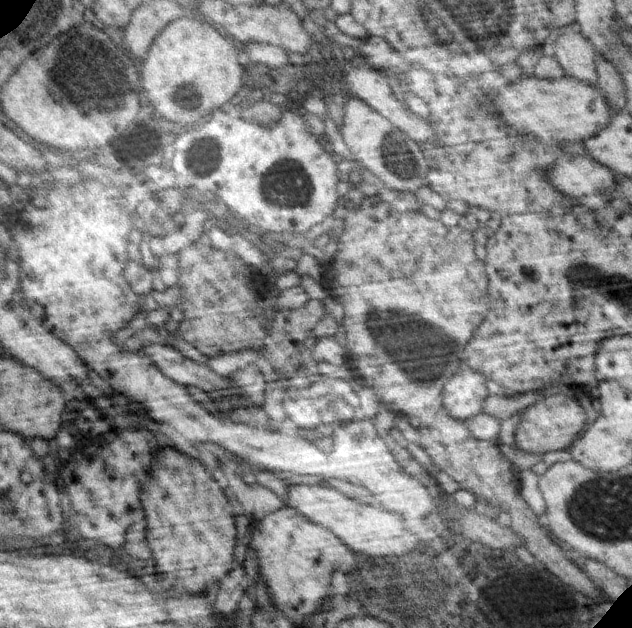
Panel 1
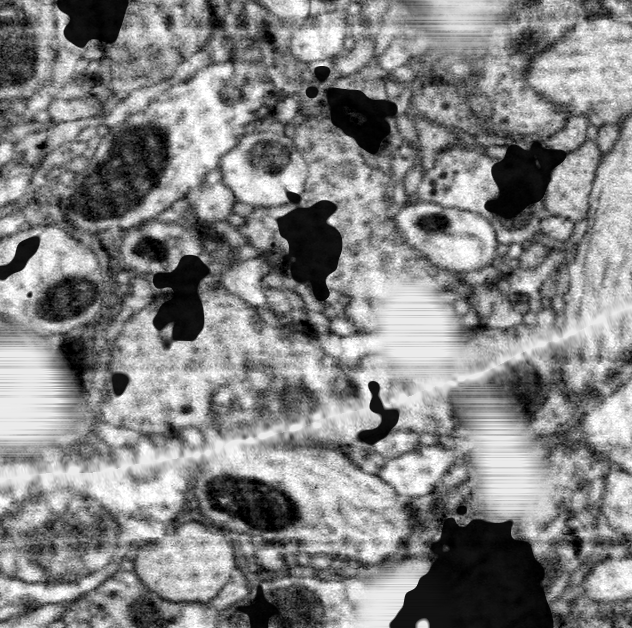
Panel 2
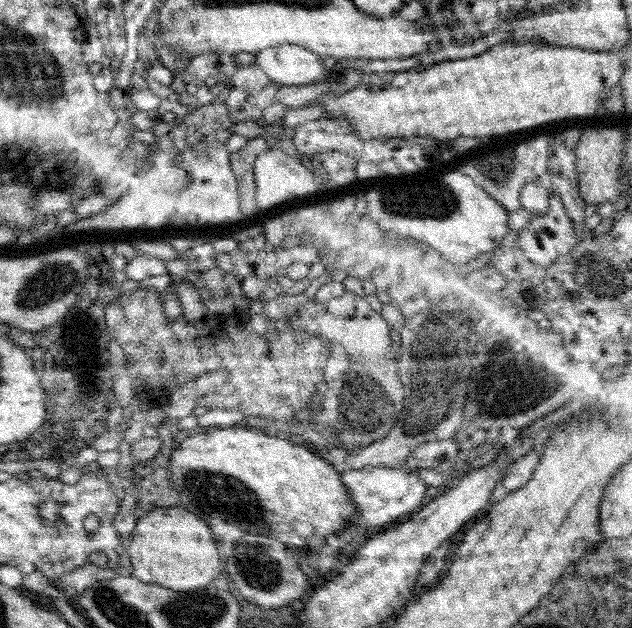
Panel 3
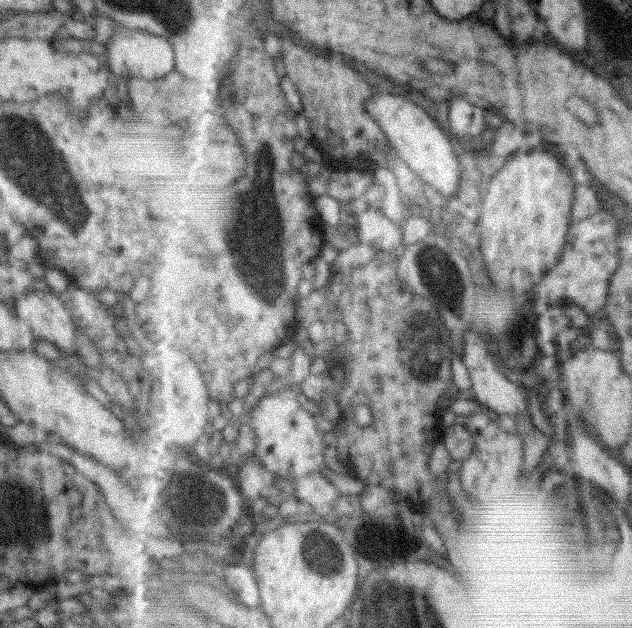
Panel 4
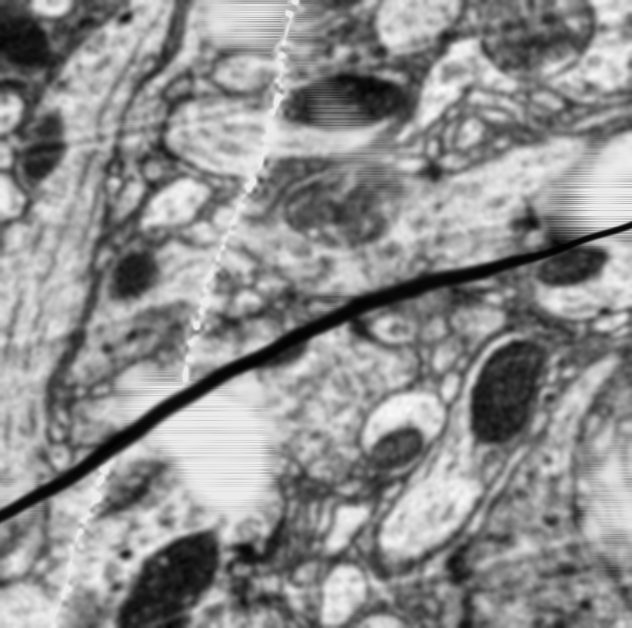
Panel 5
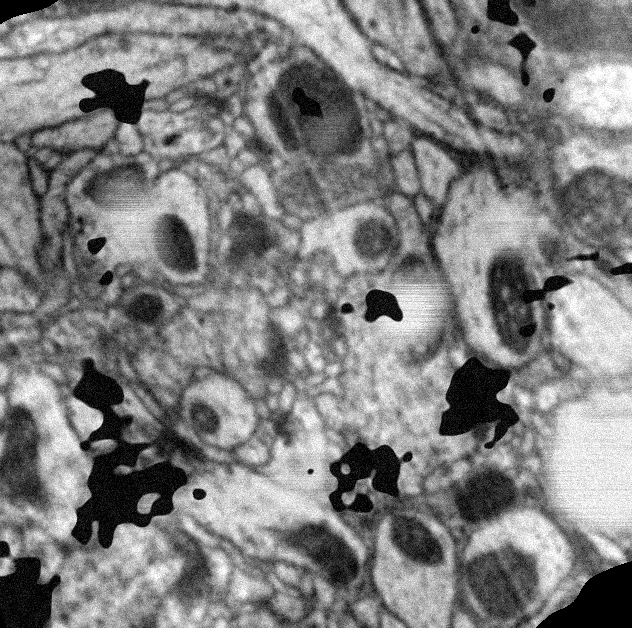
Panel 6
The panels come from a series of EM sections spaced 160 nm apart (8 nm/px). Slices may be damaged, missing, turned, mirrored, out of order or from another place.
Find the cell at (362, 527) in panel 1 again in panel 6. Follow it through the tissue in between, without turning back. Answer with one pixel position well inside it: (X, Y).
(435, 168)

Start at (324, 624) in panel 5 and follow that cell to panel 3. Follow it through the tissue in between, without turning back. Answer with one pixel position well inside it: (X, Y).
(289, 64)

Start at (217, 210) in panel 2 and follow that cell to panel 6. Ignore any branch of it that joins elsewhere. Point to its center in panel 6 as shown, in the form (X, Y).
(257, 451)

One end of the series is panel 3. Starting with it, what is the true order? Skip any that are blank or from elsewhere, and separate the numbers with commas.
3, 6, 2, 5, 4, 1

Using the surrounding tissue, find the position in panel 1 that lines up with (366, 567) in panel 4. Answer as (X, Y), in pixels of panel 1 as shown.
(140, 117)

